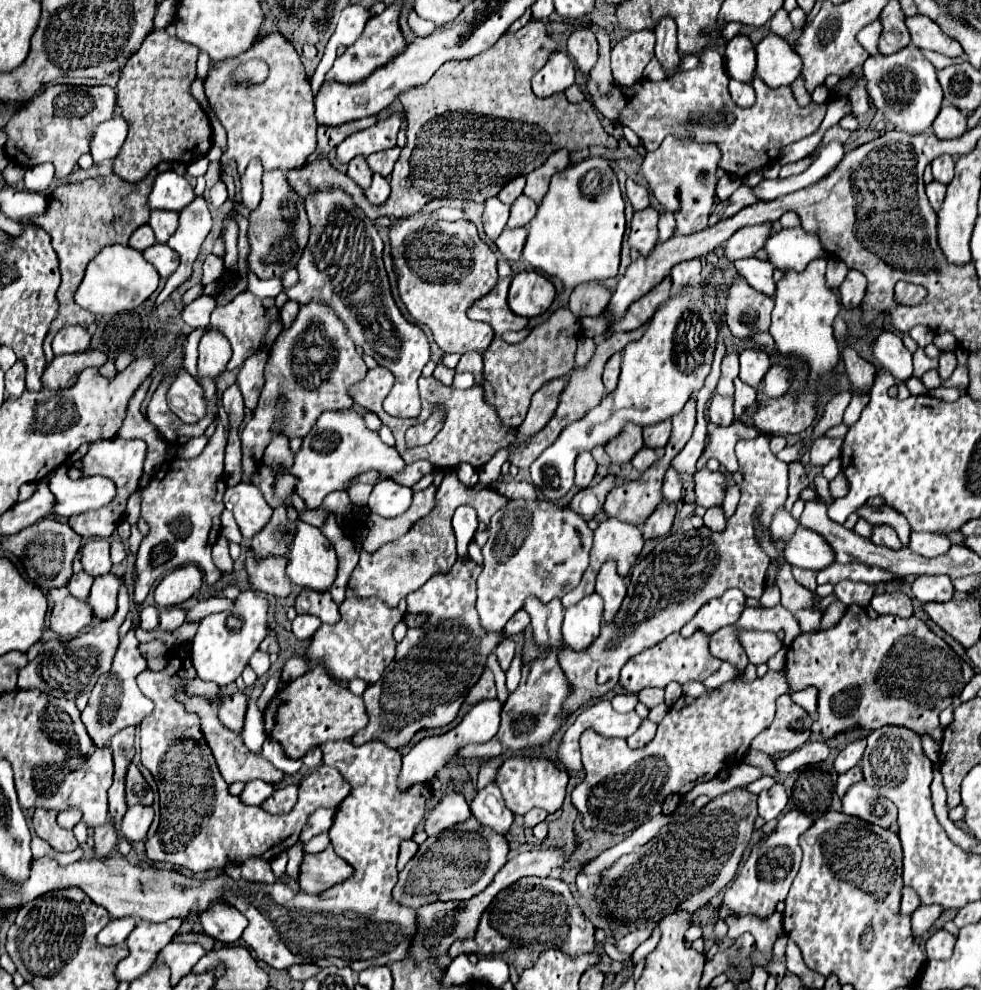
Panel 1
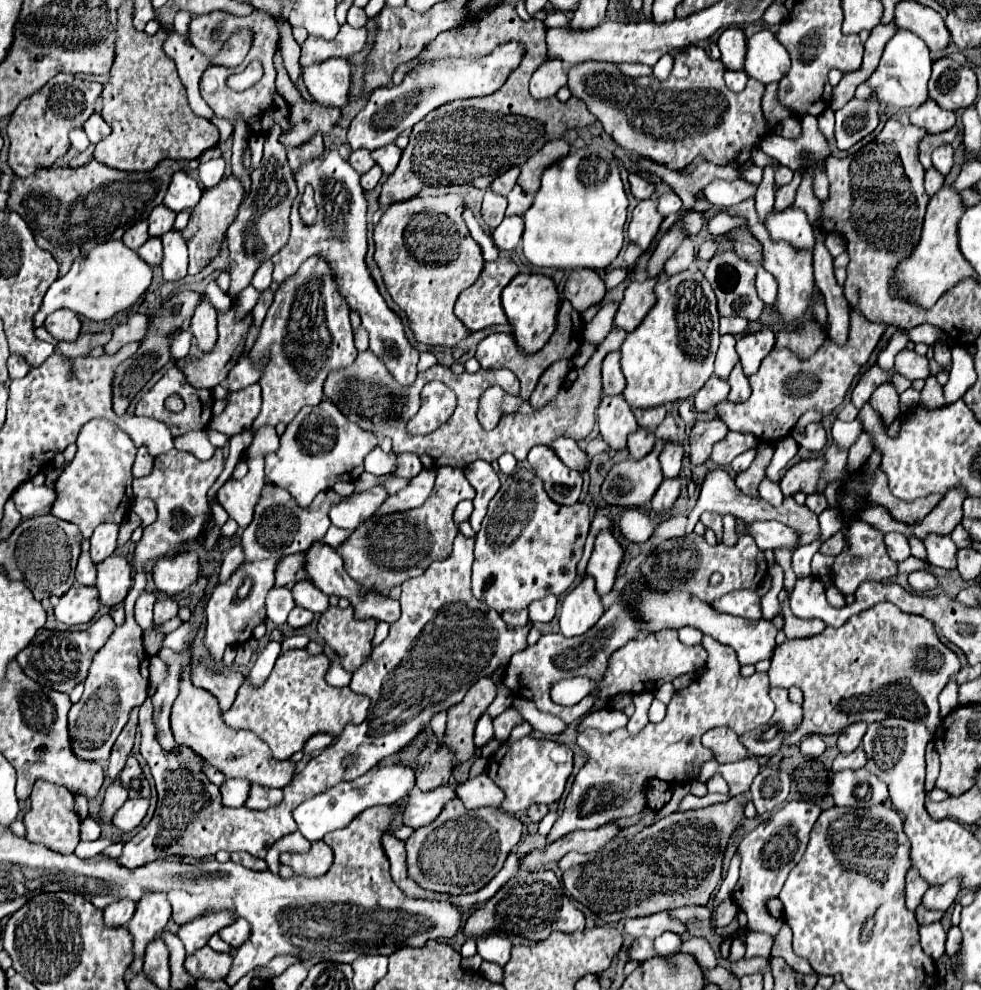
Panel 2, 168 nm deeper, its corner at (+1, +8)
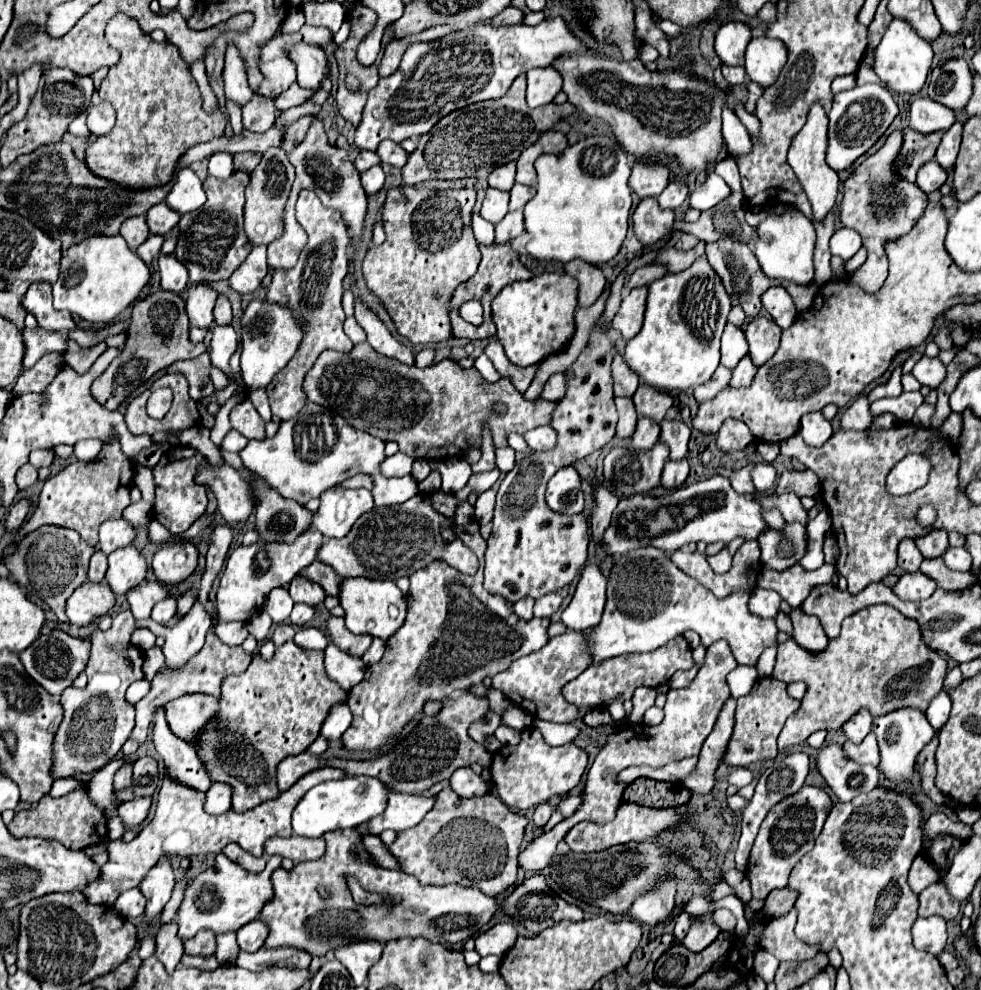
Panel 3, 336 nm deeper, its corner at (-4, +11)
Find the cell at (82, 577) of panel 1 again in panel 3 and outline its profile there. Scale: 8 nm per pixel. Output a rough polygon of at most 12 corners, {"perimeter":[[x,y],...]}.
{"perimeter":[[103,552],[91,556],[89,580],[101,582],[107,570],[107,556]]}

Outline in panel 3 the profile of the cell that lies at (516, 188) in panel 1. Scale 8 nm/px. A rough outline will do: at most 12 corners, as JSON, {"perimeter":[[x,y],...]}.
{"perimeter":[[515,162],[495,168],[489,186],[509,190],[515,184]]}

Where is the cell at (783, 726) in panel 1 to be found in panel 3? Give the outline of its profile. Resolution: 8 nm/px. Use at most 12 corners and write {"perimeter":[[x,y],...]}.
{"perimeter":[[759,678],[737,698],[725,754],[733,766],[777,756],[777,736],[799,710],[785,682]]}

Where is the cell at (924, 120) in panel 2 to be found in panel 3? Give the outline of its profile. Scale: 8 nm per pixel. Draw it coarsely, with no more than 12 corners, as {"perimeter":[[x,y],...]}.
{"perimeter":[[931,98],[911,104],[909,128],[949,130],[955,112]]}

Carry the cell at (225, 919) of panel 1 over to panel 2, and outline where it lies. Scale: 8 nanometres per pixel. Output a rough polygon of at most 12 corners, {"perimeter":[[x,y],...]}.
{"perimeter":[[238,919],[220,931],[238,949],[250,939],[250,923]]}

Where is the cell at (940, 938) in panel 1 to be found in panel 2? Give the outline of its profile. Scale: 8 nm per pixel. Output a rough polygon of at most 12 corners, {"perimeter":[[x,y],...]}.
{"perimeter":[[940,921],[920,927],[920,945],[934,961],[944,955]]}

